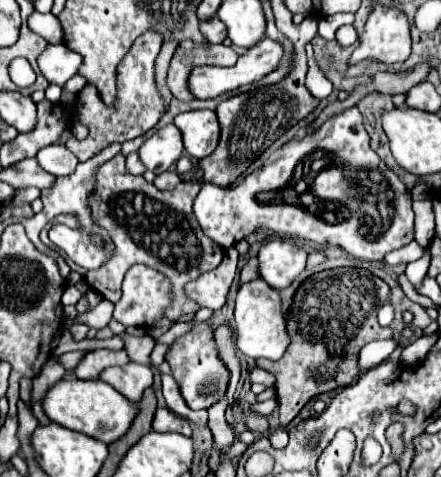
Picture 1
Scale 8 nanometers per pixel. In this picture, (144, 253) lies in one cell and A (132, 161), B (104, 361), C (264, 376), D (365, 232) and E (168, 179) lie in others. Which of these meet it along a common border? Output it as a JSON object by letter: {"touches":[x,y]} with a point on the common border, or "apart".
{"A":{"touches":[128,170]},"B":"apart","C":"apart","D":{"touches":[199,223]},"E":{"touches":[166,189]}}

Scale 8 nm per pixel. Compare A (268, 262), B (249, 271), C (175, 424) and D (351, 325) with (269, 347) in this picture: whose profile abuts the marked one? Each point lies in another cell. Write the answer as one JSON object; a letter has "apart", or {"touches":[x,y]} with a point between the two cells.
{"A":{"touches":[268,284]},"B":{"touches":[250,280]},"C":"apart","D":{"touches":[289,338]}}

